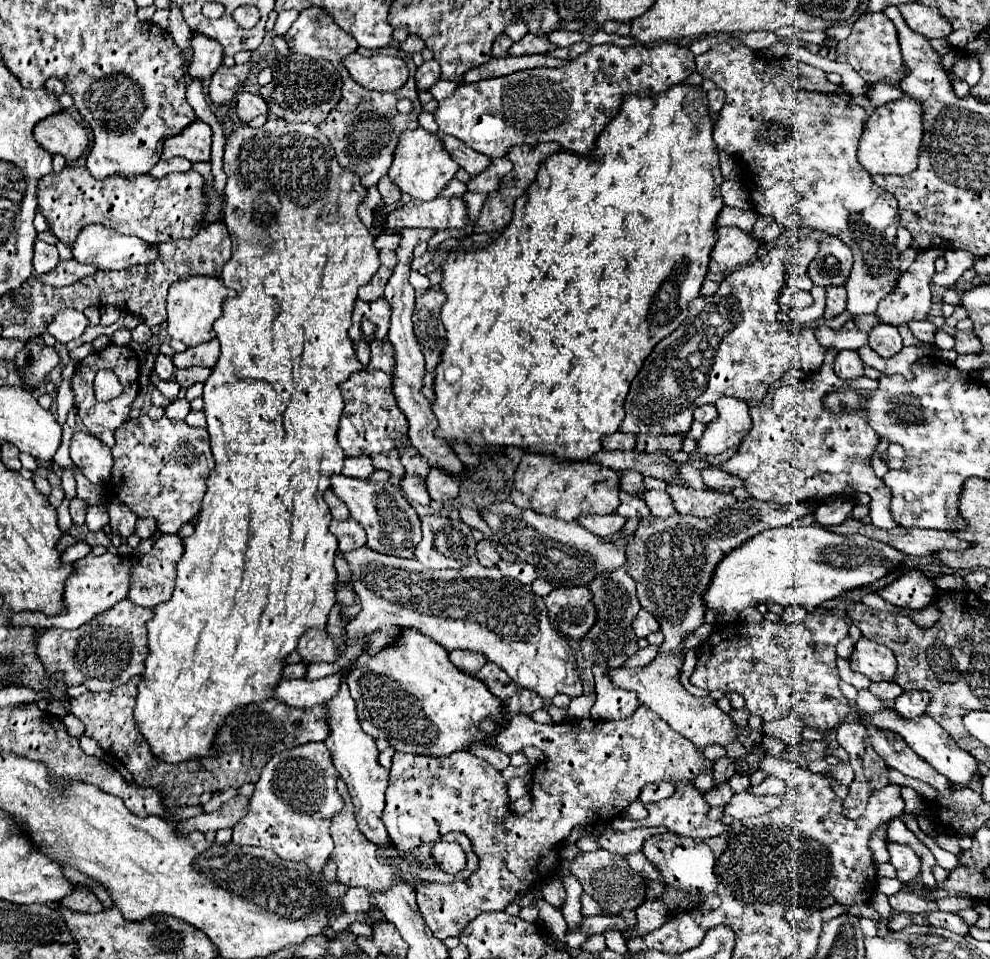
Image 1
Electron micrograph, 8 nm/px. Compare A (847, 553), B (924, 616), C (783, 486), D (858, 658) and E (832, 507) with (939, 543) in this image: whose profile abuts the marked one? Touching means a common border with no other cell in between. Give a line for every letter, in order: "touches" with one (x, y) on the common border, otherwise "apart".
A: touches (867, 537)
B: apart
C: touches (886, 528)
D: apart
E: touches (838, 523)

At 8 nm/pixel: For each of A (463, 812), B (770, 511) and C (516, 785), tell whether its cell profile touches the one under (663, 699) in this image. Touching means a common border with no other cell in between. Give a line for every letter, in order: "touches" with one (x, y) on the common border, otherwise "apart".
A: touches (669, 725)
B: touches (672, 652)
C: apart

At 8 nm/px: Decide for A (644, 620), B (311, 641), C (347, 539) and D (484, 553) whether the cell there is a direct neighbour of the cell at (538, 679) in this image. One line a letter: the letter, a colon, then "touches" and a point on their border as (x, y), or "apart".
A: apart
B: touches (329, 662)
C: touches (354, 549)
D: touches (484, 565)

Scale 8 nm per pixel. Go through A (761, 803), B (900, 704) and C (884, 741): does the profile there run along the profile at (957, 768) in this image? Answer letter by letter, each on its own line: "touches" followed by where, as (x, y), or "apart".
A: apart
B: touches (904, 716)
C: touches (909, 747)

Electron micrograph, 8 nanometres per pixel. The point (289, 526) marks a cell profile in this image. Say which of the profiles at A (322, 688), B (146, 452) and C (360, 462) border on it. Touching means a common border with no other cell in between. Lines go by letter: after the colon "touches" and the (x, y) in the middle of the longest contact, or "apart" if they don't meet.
A: touches (275, 686)
B: touches (211, 470)
C: touches (343, 464)

